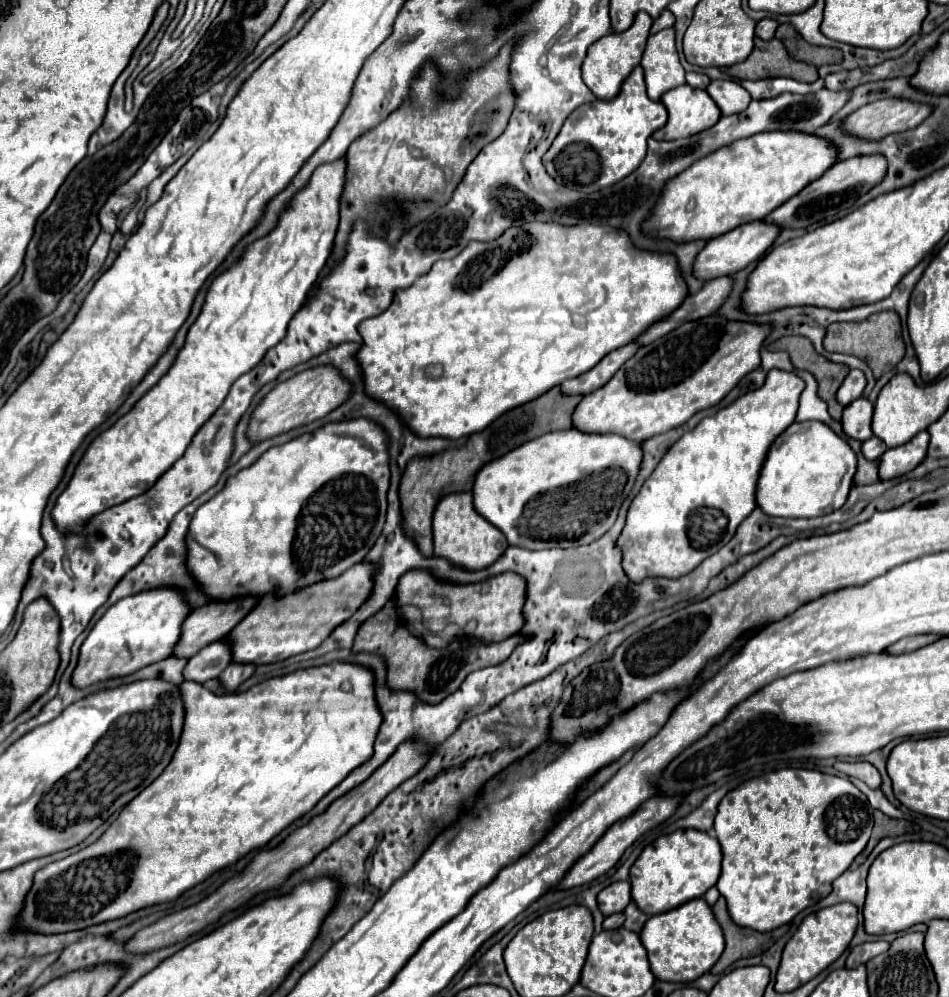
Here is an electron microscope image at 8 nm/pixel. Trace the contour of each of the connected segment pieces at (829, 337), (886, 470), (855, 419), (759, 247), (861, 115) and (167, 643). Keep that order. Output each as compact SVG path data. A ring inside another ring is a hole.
M878 312L868 316L864 322L840 322L832 324L826 330L824 348L828 352L840 352L840 354L852 354L860 360L866 360L866 364L872 368L874 378L880 378L884 372L892 370L904 356L904 342L900 338L900 318L896 312ZM876 342L876 348L868 350L868 346Z
M918 432L910 442L898 446L898 448L890 448L880 456L880 464L878 464L878 476L880 480L892 480L898 478L910 470L914 470L914 466L918 466L924 458L926 458L926 450L928 450L928 432Z
M858 398L858 400L850 402L842 414L844 434L854 440L860 440L860 442L868 440L872 436L872 428L870 428L872 414L874 414L874 406L866 398Z
M750 222L750 224L744 224L744 226L738 226L736 230L720 236L720 238L714 238L710 240L704 250L698 252L696 260L694 260L694 268L692 268L692 274L694 278L698 280L712 280L712 278L718 278L718 276L730 276L742 268L746 268L750 262L758 260L766 248L776 240L776 236L780 234L780 228L776 224L764 224L764 222Z
M886 98L886 100L866 104L866 106L858 108L856 112L852 112L850 116L846 116L842 120L842 130L848 132L850 136L854 134L856 138L862 138L862 140L882 140L888 134L898 134L898 132L906 132L906 130L916 128L924 118L928 118L930 110L932 108L926 104L912 104L908 100Z
M148 590L122 598L106 610L84 640L78 664L72 672L72 686L88 688L98 682L128 676L148 664L168 658L172 646L180 638L180 626L188 614L190 606L182 598L180 590Z

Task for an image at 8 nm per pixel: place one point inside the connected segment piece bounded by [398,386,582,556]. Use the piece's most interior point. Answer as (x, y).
(425, 480)

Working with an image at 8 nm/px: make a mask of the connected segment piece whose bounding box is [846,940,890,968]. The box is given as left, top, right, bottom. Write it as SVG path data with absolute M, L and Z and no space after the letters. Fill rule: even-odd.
M864 942L860 946L854 946L846 958L846 968L856 968L858 964L866 964L868 960L872 960L874 956L882 954L884 950L888 950L888 942Z

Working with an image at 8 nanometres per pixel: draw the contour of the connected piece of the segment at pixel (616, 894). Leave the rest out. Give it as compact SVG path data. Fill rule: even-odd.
M614 882L598 894L598 906L604 916L624 912L624 908L630 902L632 900L630 900L630 884L628 882Z

